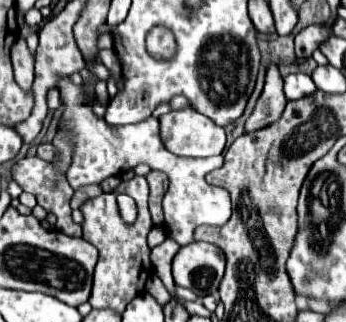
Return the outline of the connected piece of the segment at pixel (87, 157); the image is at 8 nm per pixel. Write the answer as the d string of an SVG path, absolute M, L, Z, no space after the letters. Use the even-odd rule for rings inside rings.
M61 77L57 81L57 89L59 89L59 95L61 95L61 103L63 103L63 115L59 119L59 131L65 131L65 133L71 133L71 143L73 143L73 163L67 171L67 181L73 189L79 189L83 185L99 185L101 181L105 181L107 177L111 175L119 175L119 173L125 173L133 167L137 167L141 161L145 161L153 171L163 171L167 177L169 177L169 189L163 197L163 211L165 211L165 231L167 231L167 239L157 245L155 249L151 249L151 263L153 263L153 269L155 273L159 275L159 279L163 281L163 285L167 287L167 291L179 299L175 295L175 283L173 283L173 277L171 277L171 261L175 257L175 253L179 251L179 245L187 245L193 241L193 231L195 227L199 225L213 225L213 227L221 227L229 221L231 217L231 201L229 201L229 195L225 189L221 187L213 187L209 185L207 181L203 181L205 173L203 171L213 171L217 167L223 165L223 155L217 155L217 157L207 157L207 159L193 159L193 157L177 157L173 153L169 153L165 147L163 147L163 141L159 137L159 121L155 117L149 117L145 119L143 123L135 123L135 125L109 125L105 119L97 117L91 109L91 103L89 103L89 97L87 93L83 91L83 85L75 85L71 83L71 77Z

